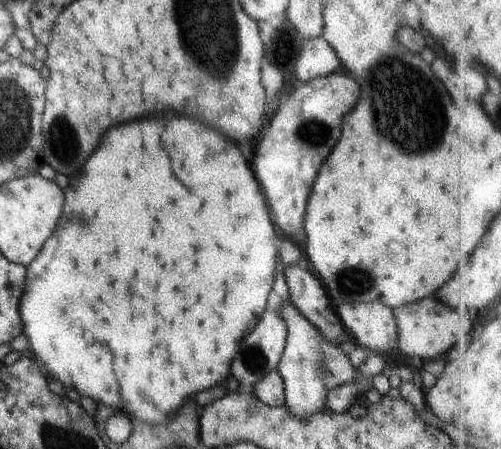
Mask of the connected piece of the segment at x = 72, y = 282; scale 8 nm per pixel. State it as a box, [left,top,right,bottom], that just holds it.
[18,113,279,423]

